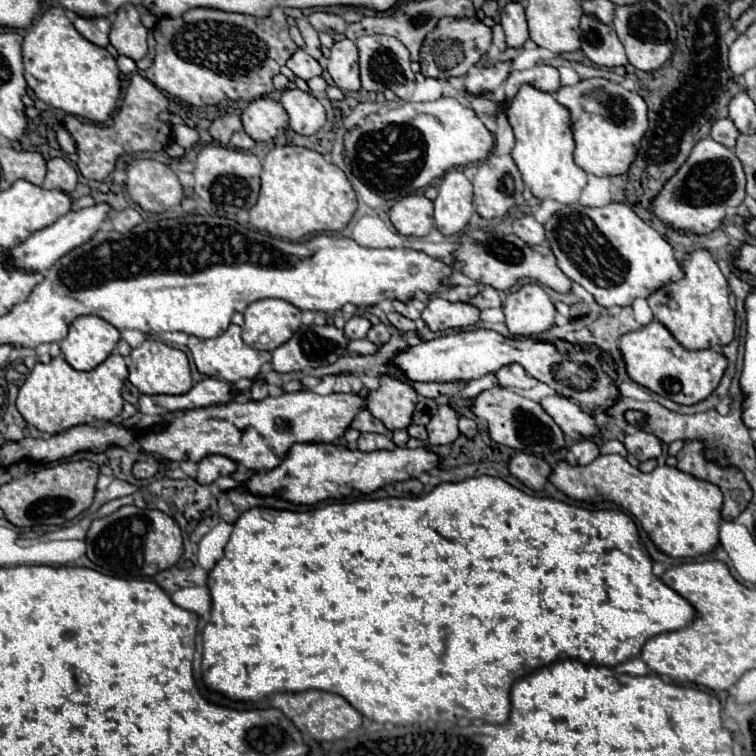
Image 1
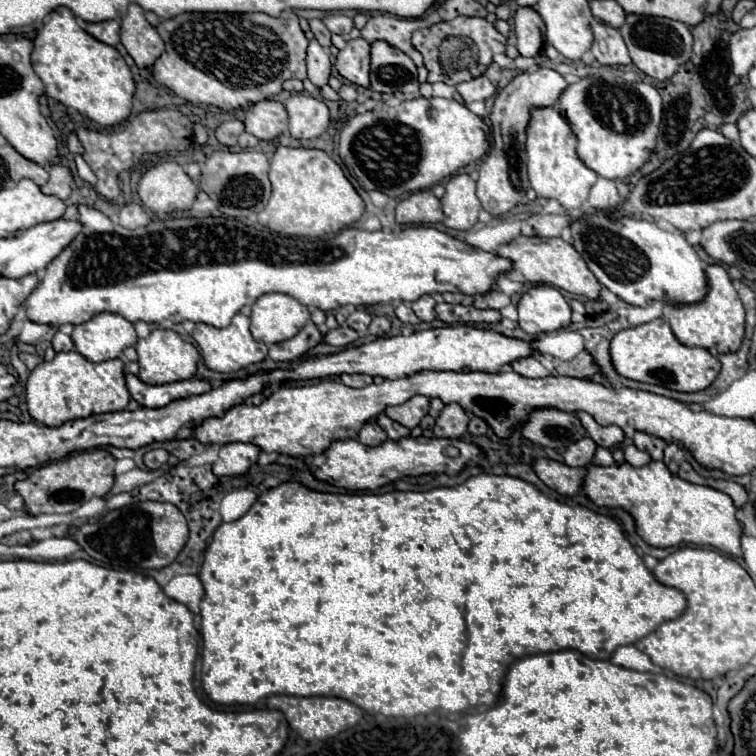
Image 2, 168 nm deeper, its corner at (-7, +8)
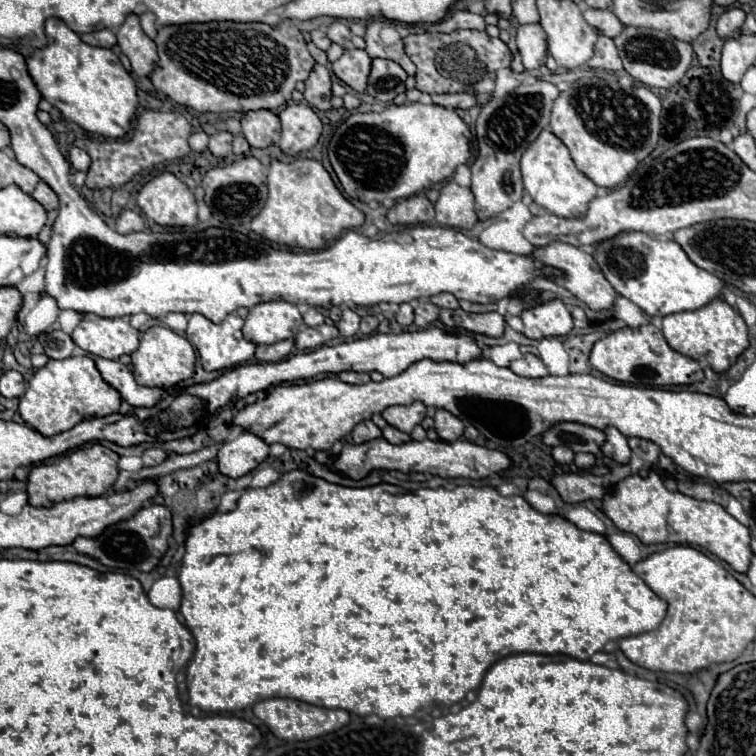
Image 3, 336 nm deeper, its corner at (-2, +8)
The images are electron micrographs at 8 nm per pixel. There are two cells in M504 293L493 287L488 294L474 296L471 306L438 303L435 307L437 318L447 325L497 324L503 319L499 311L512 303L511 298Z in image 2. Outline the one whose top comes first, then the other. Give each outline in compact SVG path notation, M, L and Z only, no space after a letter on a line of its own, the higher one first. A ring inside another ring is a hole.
M494 288L488 294L474 296L473 305L479 309L493 309L500 311L504 306L508 306L511 298L505 292L500 292L498 288Z
M446 302L438 303L435 307L437 318L447 325L461 324L497 324L503 318L498 310L479 309L462 304L447 304Z

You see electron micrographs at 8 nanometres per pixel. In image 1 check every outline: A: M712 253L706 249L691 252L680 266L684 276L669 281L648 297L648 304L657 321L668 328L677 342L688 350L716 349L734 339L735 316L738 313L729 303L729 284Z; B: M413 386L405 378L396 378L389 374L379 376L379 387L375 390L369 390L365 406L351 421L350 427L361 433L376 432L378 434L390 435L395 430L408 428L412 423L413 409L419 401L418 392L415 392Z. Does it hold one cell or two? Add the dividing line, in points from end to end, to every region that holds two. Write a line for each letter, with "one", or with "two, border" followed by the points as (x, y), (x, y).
A: one
B: two, border (365, 405), (378, 419), (390, 433)

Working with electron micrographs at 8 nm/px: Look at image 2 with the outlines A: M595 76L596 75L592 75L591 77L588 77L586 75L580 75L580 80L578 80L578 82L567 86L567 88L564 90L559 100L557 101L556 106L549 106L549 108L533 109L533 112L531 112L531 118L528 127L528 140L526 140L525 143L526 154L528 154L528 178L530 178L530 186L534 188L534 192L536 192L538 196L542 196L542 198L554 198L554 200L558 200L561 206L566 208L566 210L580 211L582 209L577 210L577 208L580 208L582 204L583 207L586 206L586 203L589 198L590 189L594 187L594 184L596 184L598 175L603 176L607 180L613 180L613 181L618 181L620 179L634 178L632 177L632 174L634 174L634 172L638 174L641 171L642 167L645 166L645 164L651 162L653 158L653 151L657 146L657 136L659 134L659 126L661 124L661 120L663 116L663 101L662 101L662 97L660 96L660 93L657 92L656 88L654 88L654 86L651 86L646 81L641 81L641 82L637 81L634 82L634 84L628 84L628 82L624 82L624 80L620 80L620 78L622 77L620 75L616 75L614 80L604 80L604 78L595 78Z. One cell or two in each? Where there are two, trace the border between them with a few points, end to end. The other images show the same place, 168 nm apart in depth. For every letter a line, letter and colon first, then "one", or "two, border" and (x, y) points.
A: two, border (556, 106), (575, 136), (577, 156), (584, 164), (599, 174)

